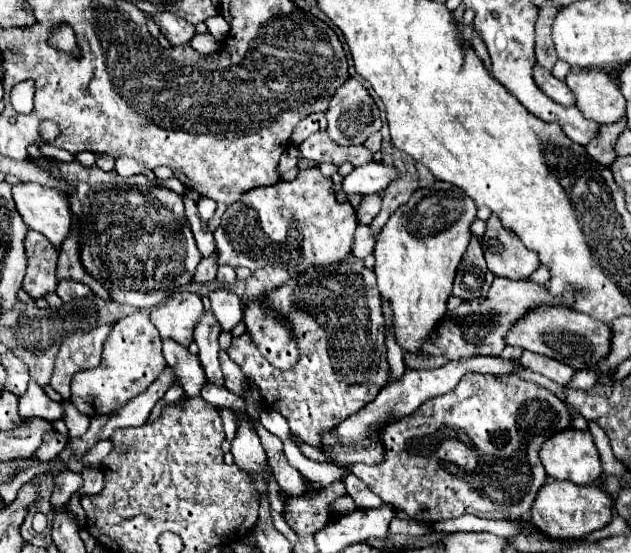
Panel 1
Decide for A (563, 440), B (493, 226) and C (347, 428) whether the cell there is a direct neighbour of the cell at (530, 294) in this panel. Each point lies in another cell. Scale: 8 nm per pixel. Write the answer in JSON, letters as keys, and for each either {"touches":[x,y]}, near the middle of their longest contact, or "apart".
{"A":"apart","B":{"touches":[511,279]},"C":{"touches":[474,356]}}

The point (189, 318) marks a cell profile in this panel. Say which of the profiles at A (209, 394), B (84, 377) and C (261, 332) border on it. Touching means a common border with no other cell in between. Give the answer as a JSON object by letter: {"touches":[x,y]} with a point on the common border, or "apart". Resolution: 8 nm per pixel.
{"A":"apart","B":{"touches":[154,325]},"C":"apart"}

